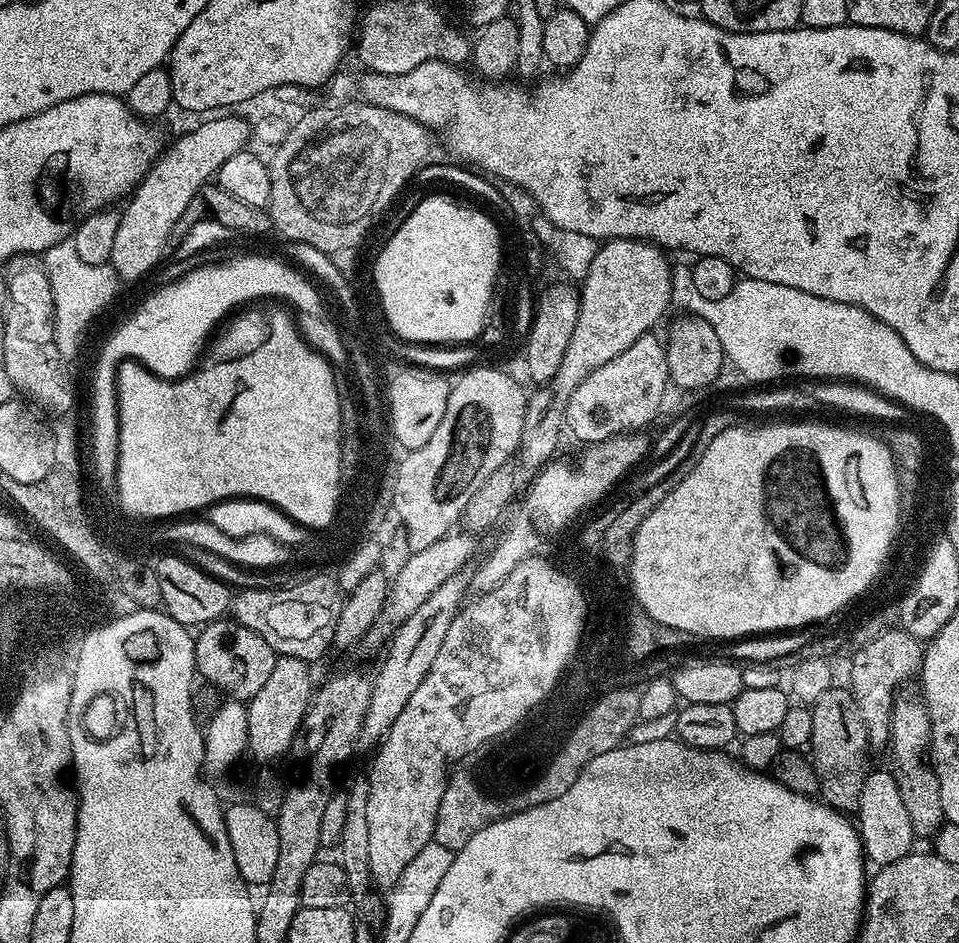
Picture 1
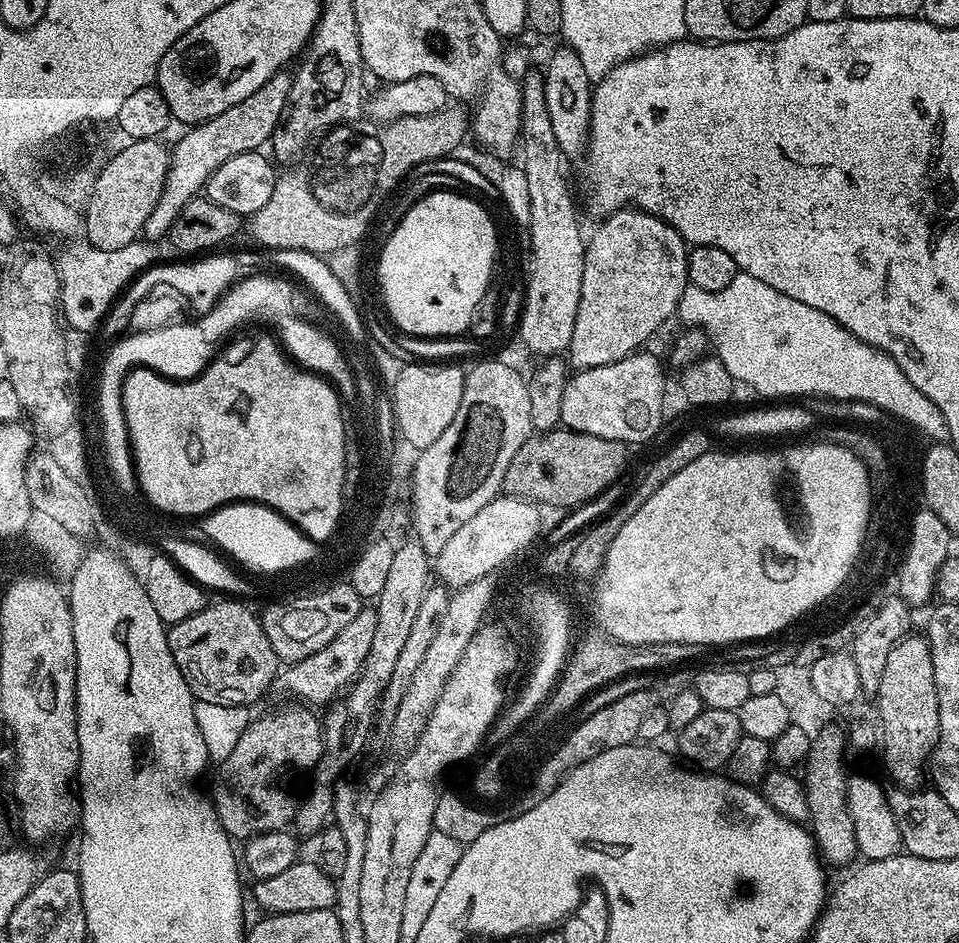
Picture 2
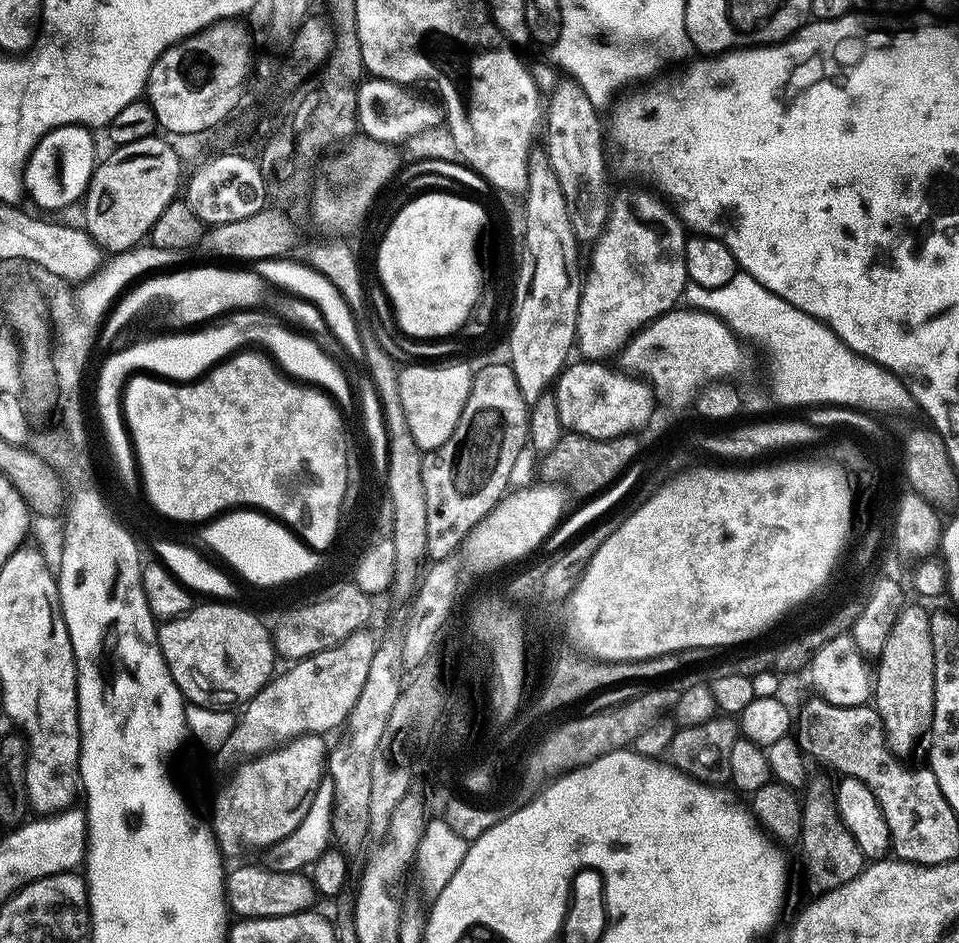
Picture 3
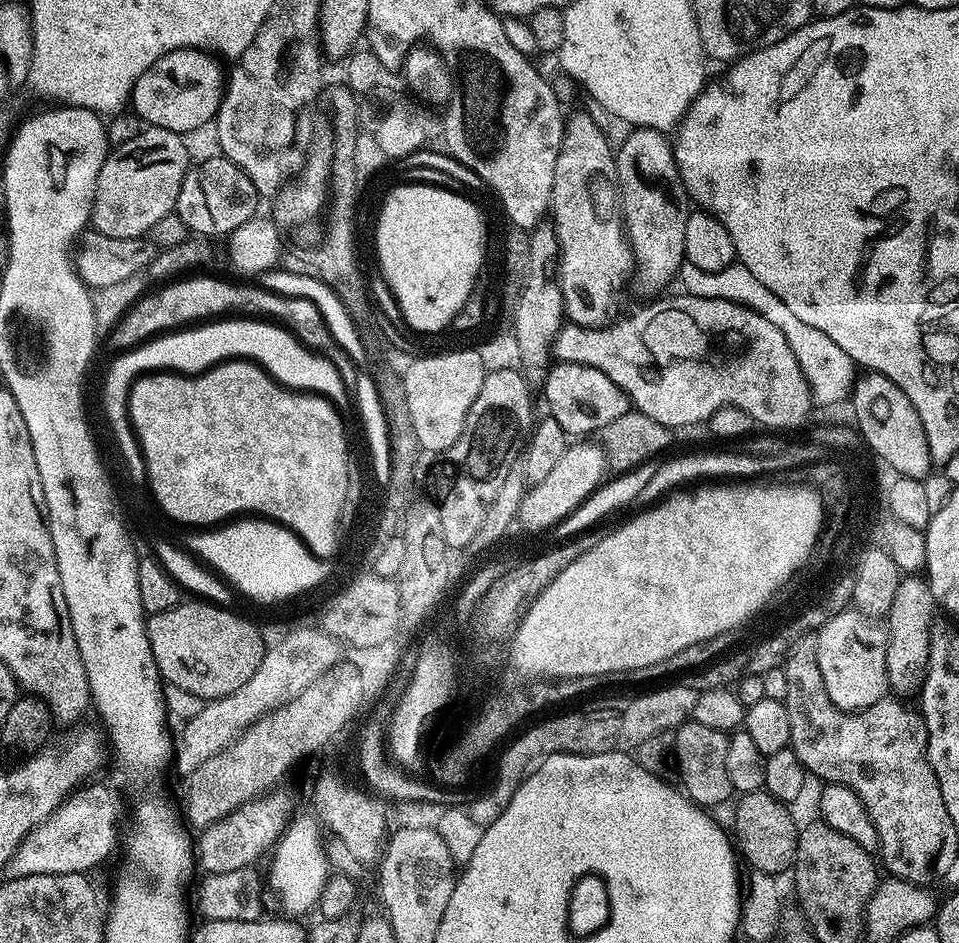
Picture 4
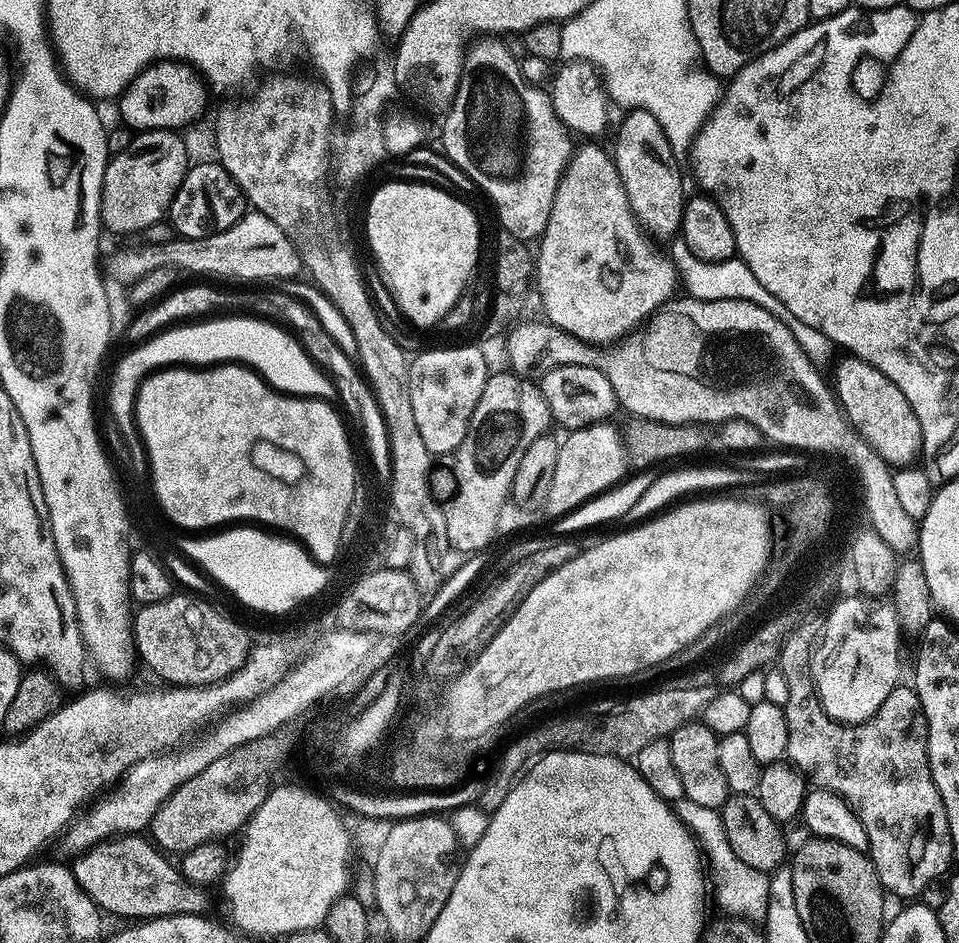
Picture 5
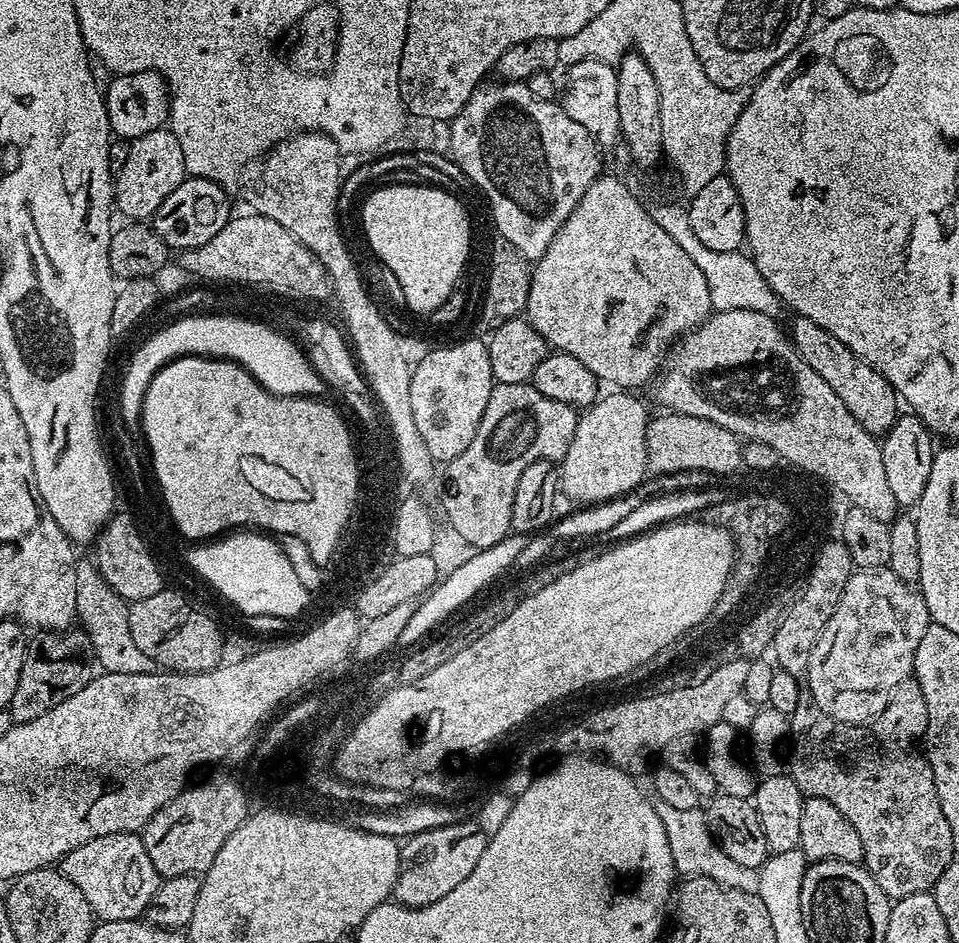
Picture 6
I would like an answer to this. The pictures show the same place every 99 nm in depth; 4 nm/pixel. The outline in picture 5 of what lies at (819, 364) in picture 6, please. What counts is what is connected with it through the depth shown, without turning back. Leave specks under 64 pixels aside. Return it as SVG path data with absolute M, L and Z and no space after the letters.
M851 354L841 356L844 357L836 364L834 395L844 415L847 416L849 424L889 466L909 465L913 461L911 459L921 453L922 430L910 402L906 402L906 394L902 394L902 390L898 390L898 386L894 386L894 382L890 382L890 378L886 378L886 374L882 374L877 368L867 364L865 360L859 360Z

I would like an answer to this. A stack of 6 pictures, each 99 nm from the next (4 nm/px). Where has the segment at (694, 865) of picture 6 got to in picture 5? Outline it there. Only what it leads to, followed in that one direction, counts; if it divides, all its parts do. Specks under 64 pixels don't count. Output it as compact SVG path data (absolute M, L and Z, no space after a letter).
M682 798L673 803L673 812L687 827L702 853L710 888L711 891L713 888L719 906L726 910L727 915L751 920L763 919L769 902L771 877L767 873L747 865L734 854L729 839L726 838L725 827L722 826L719 811L715 808L696 805L690 799Z

